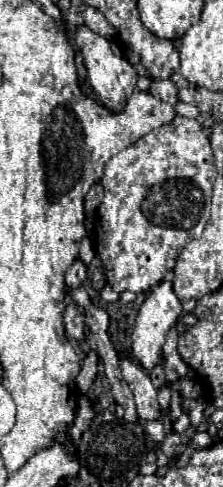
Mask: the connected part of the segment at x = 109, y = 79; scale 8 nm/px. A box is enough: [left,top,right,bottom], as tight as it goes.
[74,26,138,114]

